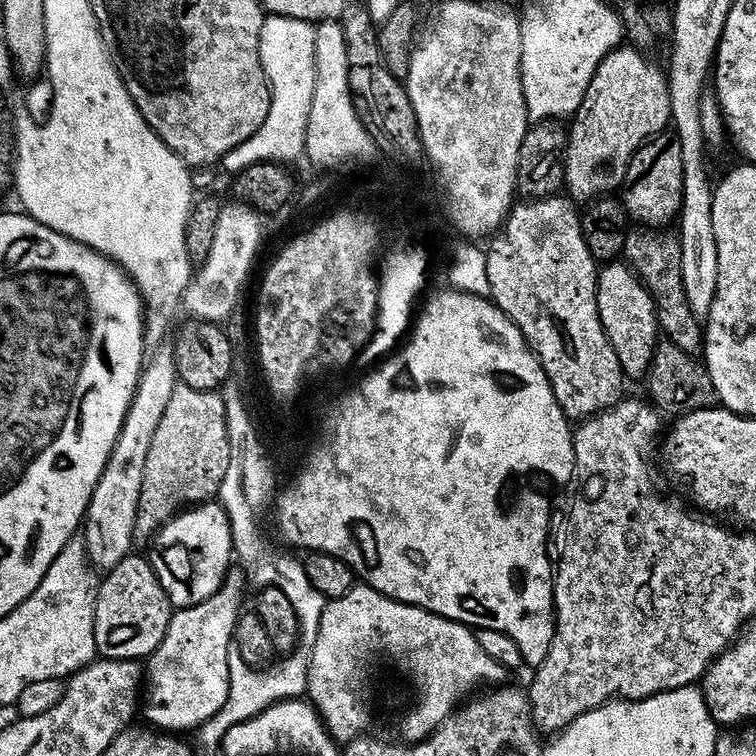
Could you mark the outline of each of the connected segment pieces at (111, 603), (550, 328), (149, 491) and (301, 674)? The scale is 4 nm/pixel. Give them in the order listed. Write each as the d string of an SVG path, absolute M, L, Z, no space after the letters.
M129 554L122 562L115 564L107 573L108 581L101 583L96 589L96 609L94 610L94 634L96 635L96 651L105 660L138 660L143 661L152 655L152 651L160 645L166 630L170 626L174 606L152 568L152 561L147 555Z
M555 194L540 199L529 199L524 203L526 204L517 203L512 208L502 231L495 237L497 240L493 242L492 248L487 249L492 286L490 296L519 326L520 333L540 359L554 390L554 398L558 398L558 406L562 406L565 416L569 421L583 422L597 412L605 412L614 407L626 396L624 371L618 362L618 354L614 354L614 346L610 346L606 338L606 330L598 314L598 261L590 254L590 246L586 246L581 213L567 195Z
M180 382L170 394L170 402L166 402L166 414L162 414L162 422L158 422L158 430L150 444L150 454L146 454L146 470L142 474L142 490L138 498L138 514L135 518L133 541L137 545L153 539L177 513L182 513L189 506L197 506L211 501L217 495L222 478L229 465L230 438L228 437L228 419L224 397L219 391L196 390L194 386Z
M297 650L277 659L271 666L259 670L241 662L233 663L231 665L232 686L228 693L228 702L222 705L206 723L199 725L198 733L200 732L201 738L219 742L226 734L226 730L230 730L230 726L249 720L282 700L303 697L308 690L308 657L307 651Z

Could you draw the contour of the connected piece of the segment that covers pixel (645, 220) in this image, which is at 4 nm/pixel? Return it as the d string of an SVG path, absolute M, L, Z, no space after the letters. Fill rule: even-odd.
M657 134L644 141L644 145L637 150L632 160L628 163L628 173L624 176L622 188L622 203L624 209L628 211L629 217L636 220L637 225L647 226L652 230L664 230L669 227L668 223L675 221L680 214L682 206L682 147L675 134Z

